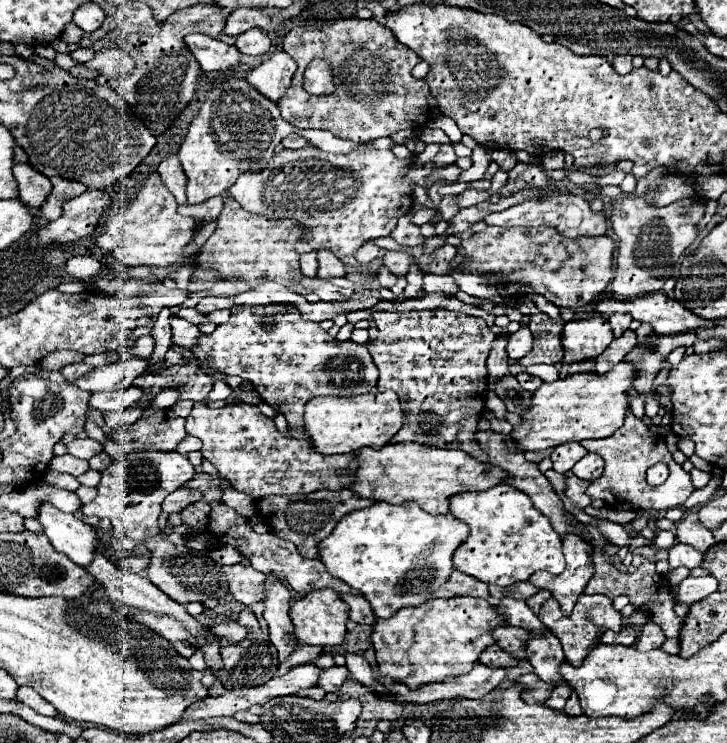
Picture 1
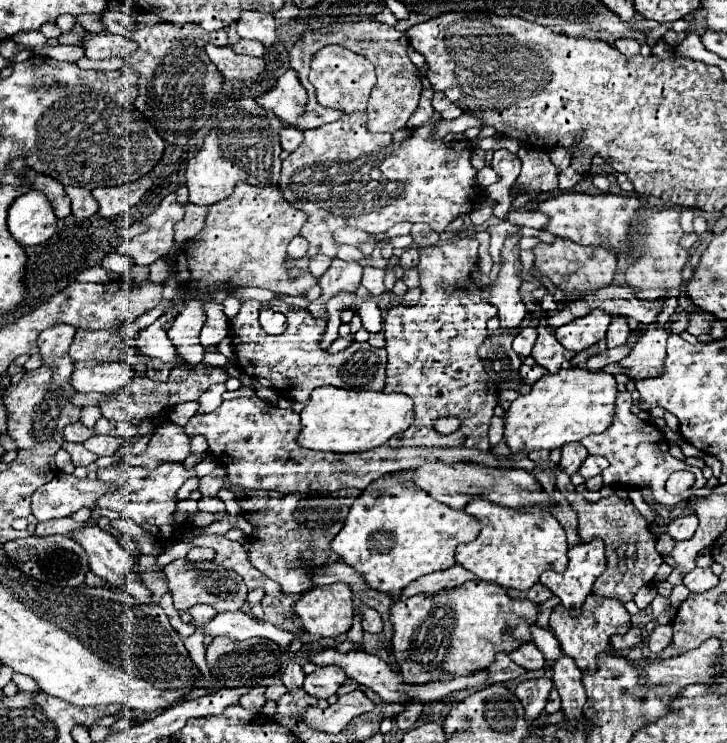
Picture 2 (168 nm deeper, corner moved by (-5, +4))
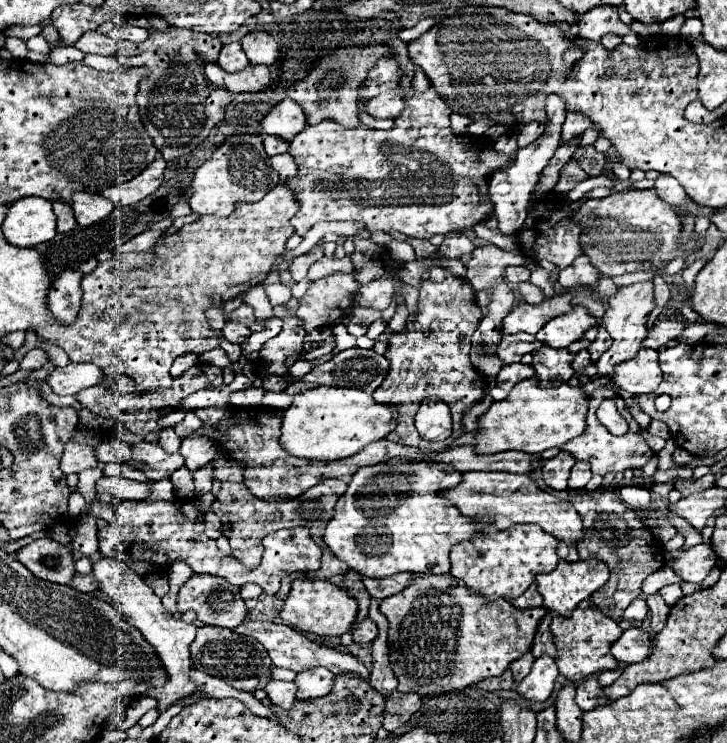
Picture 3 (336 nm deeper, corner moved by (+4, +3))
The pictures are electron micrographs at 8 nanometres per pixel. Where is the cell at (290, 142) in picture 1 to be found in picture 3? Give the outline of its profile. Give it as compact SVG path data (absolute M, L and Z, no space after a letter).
M263 135L263 145L265 145L265 153L267 153L269 157L287 153L287 149L289 149L289 145L283 145L283 141L279 141L279 139L275 139L275 137L267 137L267 135Z

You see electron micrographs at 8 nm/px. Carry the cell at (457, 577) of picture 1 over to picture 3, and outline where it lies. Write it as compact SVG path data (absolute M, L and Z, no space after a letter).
M397 573L391 577L383 577L383 579L363 577L363 583L365 583L365 587L373 599L391 597L391 595L403 591L409 585L409 581L411 581L411 573Z

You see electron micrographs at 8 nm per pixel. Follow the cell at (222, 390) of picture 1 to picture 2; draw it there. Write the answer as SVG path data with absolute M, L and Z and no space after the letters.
M212 384L202 396L200 396L200 400L198 400L198 404L200 404L200 408L198 408L198 412L210 412L210 410L214 410L220 402L222 402L222 394L226 392L226 384Z

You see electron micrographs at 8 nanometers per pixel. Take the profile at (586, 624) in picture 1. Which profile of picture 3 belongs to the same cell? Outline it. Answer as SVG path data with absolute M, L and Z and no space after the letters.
M591 599L583 600L577 609L573 611L571 617L561 617L557 615L551 621L551 631L553 631L553 639L557 645L557 657L555 663L559 667L559 673L571 681L571 683L579 683L583 679L587 679L589 675L601 673L605 669L615 671L619 669L617 659L611 655L611 645L621 637L621 629L619 625L609 619L607 615L603 615Z

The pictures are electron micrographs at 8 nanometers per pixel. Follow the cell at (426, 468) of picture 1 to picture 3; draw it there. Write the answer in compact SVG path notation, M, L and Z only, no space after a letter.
M469 471L463 473L463 481L455 489L443 493L443 497L453 501L463 515L489 521L497 529L509 529L517 523L537 523L543 531L551 533L559 541L565 541L567 545L575 545L583 539L581 517L571 501L563 501L539 489L529 475L513 475L505 471Z

